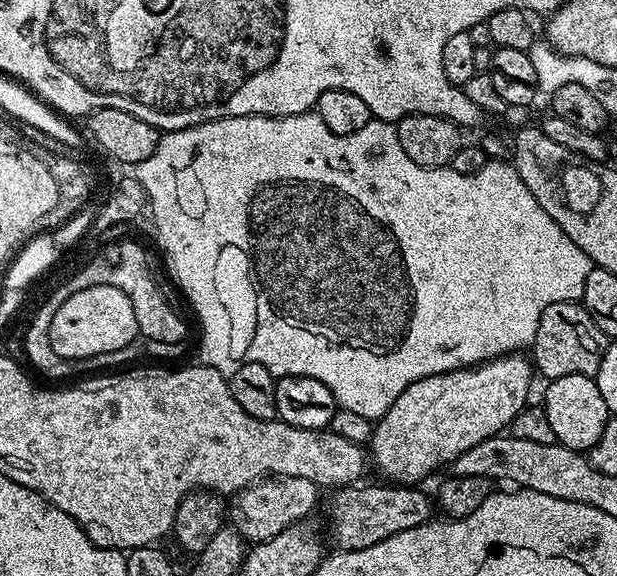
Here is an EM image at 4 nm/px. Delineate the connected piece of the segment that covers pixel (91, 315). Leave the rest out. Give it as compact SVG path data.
M89 286L89 290L77 290L66 300L61 302L61 310L53 314L53 322L49 329L49 342L53 350L61 358L73 360L89 358L91 355L105 354L106 351L119 350L127 346L139 336L139 327L137 326L137 314L133 314L133 302L117 290L117 286Z

